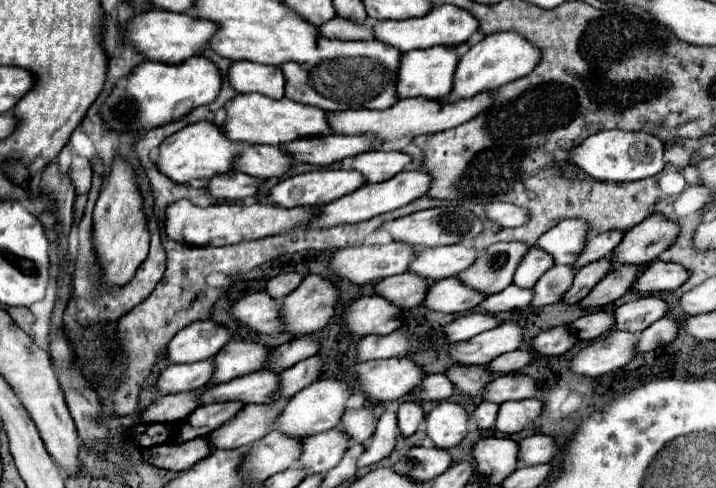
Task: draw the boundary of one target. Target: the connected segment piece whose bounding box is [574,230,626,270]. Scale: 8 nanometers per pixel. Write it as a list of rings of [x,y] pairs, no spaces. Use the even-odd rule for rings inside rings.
[[[614,230],[614,232],[602,232],[602,234],[598,234],[598,236],[588,238],[586,248],[584,248],[584,252],[580,254],[578,262],[574,264],[574,268],[578,270],[580,266],[584,266],[584,264],[588,264],[588,262],[592,262],[592,260],[610,256],[610,252],[620,244],[620,240],[622,240],[624,234],[626,234],[624,230]]]

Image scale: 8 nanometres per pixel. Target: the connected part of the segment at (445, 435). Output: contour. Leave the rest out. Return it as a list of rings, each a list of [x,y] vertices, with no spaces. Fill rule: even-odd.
[[[440,402],[426,416],[426,434],[434,440],[436,448],[448,450],[464,440],[468,434],[468,414],[460,404]]]

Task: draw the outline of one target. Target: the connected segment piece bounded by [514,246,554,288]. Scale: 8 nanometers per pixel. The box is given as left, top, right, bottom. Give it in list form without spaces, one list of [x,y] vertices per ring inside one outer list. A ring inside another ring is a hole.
[[[532,246],[528,250],[528,256],[524,256],[524,264],[520,264],[520,268],[516,270],[514,276],[514,284],[518,284],[520,288],[532,288],[540,276],[554,266],[554,258],[548,252],[542,252],[542,248]]]

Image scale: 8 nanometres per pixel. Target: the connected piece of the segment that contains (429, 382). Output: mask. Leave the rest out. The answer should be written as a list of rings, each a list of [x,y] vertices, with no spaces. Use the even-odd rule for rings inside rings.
[[[430,374],[424,378],[424,384],[420,384],[418,396],[422,400],[446,400],[454,392],[456,388],[446,374]]]

